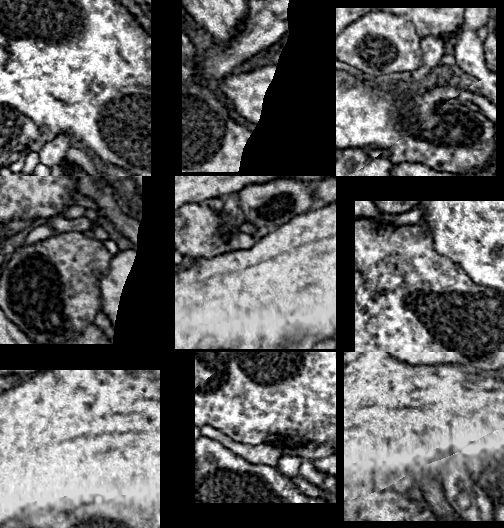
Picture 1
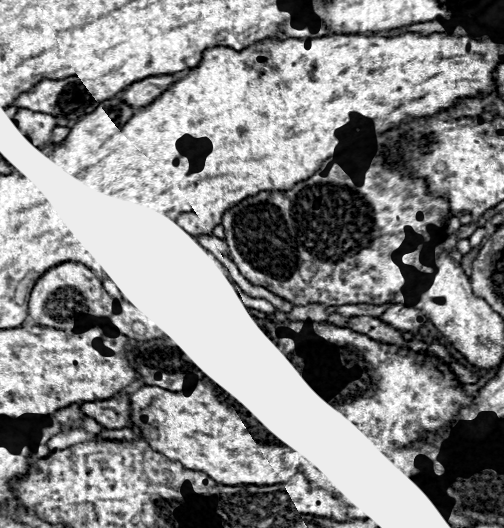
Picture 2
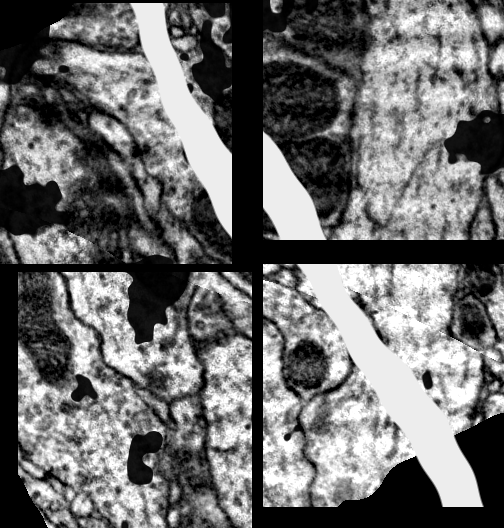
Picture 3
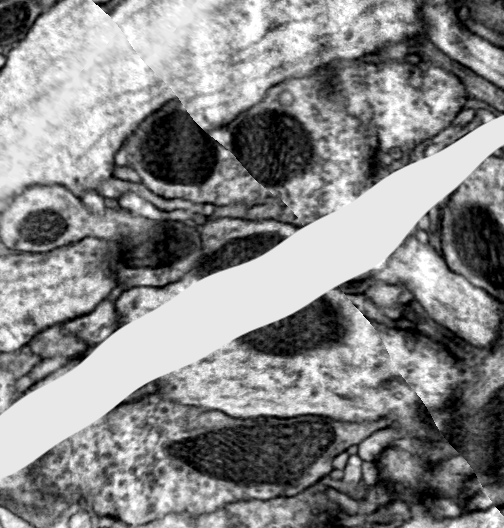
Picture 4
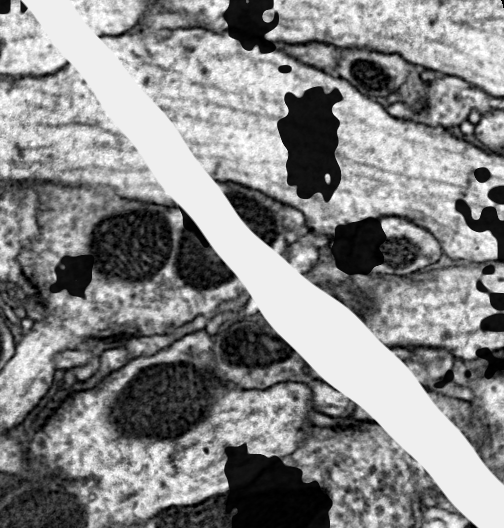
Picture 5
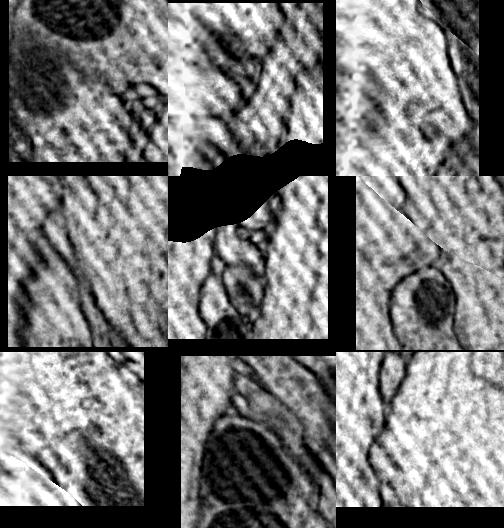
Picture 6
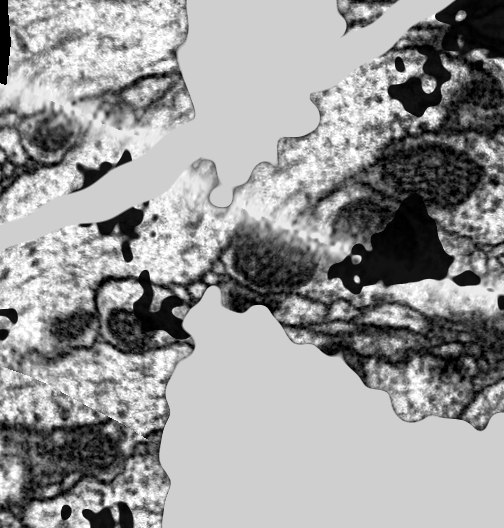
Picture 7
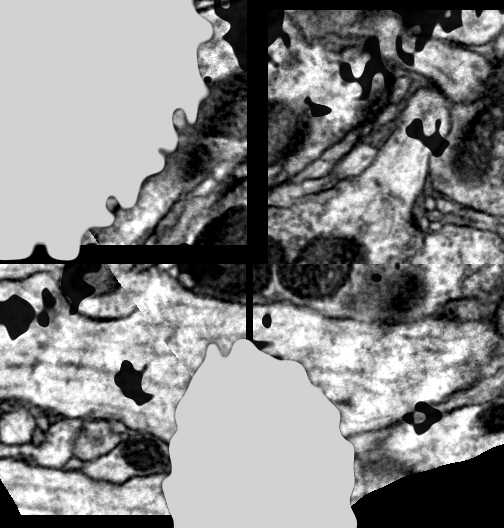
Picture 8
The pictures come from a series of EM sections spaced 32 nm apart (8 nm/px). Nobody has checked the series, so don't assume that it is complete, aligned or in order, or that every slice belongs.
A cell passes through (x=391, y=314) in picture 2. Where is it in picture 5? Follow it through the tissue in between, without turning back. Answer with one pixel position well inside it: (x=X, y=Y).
(x=66, y=360)

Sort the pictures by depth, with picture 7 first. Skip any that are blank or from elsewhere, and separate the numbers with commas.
7, 3, 6, 8, 2, 4, 5, 1

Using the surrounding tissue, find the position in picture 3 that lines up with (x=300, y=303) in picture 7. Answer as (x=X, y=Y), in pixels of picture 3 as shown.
(x=177, y=223)

